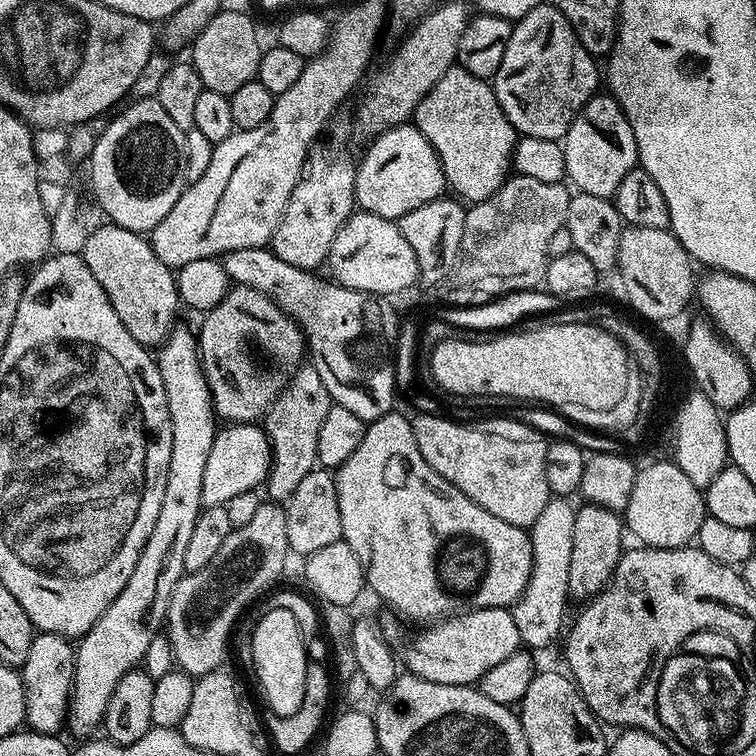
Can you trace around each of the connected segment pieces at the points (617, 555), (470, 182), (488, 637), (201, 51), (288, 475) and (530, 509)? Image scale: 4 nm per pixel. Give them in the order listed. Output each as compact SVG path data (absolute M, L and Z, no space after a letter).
M587 502L581 505L576 508L574 518L574 551L570 553L568 594L573 601L587 602L600 595L616 573L616 567L626 548L626 525L619 512L612 512L609 508Z
M454 66L446 70L446 74L438 78L438 82L434 82L430 94L426 94L426 98L422 98L416 108L414 123L426 138L426 142L434 146L438 162L442 166L445 185L450 189L451 195L469 205L494 195L513 171L512 151L516 148L518 139L516 128L506 118L491 83L470 74L465 68Z
M473 608L433 623L408 648L407 671L418 678L443 684L475 685L498 662L521 651L518 626L506 608Z
M221 10L216 17L198 34L198 38L190 45L190 63L198 70L198 78L202 78L205 88L229 97L238 86L246 86L246 82L256 79L256 71L260 65L262 43L256 37L256 28L252 25L248 12L230 13Z
M301 366L290 378L290 382L282 390L282 394L272 403L268 413L262 417L262 427L267 432L268 440L272 444L272 466L268 472L266 489L267 499L272 502L287 502L290 494L298 487L298 482L310 474L310 470L317 467L318 461L318 433L322 431L322 421L332 409L332 399L326 390L322 378L318 378L318 370L311 366Z
M422 412L411 417L414 430L414 442L418 442L418 451L422 458L446 478L466 498L478 502L482 510L494 514L494 518L502 518L502 522L510 522L510 526L518 526L525 530L531 529L534 522L546 510L546 502L550 499L546 482L546 450L549 441L543 432L538 432L518 418L512 420L484 420L481 424L459 424L456 420L447 420L441 414Z

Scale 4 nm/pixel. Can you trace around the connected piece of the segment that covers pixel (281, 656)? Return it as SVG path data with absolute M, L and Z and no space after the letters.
M272 609L261 617L261 620L255 621L250 635L256 680L268 703L267 711L274 716L289 716L302 706L302 694L306 690L306 670L310 663L308 652L304 649L306 638L300 633L298 622L294 622L294 614L290 614L290 610Z

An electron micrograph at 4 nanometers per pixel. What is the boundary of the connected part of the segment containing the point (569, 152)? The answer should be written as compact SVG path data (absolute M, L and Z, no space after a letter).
M597 94L586 102L584 109L572 119L572 125L563 138L564 157L566 158L566 176L577 184L576 188L586 194L594 194L605 197L615 197L618 190L618 182L630 174L630 170L637 167L636 139L634 130L630 130L630 122L622 110L622 106L611 94Z

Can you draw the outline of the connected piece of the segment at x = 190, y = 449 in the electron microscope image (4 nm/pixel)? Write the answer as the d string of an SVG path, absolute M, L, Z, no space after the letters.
M173 327L154 356L166 386L166 402L172 427L166 494L162 494L162 510L158 510L158 522L154 522L154 530L150 530L150 538L146 546L142 546L138 566L134 566L130 582L122 586L122 594L110 602L102 618L98 618L98 622L94 622L92 629L85 636L79 637L75 645L76 665L66 724L69 729L72 727L73 734L79 738L87 737L91 728L101 727L106 702L110 702L114 686L118 686L121 678L143 661L151 639L161 631L168 615L168 603L174 586L185 575L182 561L186 555L186 545L190 543L194 522L198 522L204 506L202 474L218 431L218 417L200 365L197 333L193 329L191 332L188 328L180 327Z

